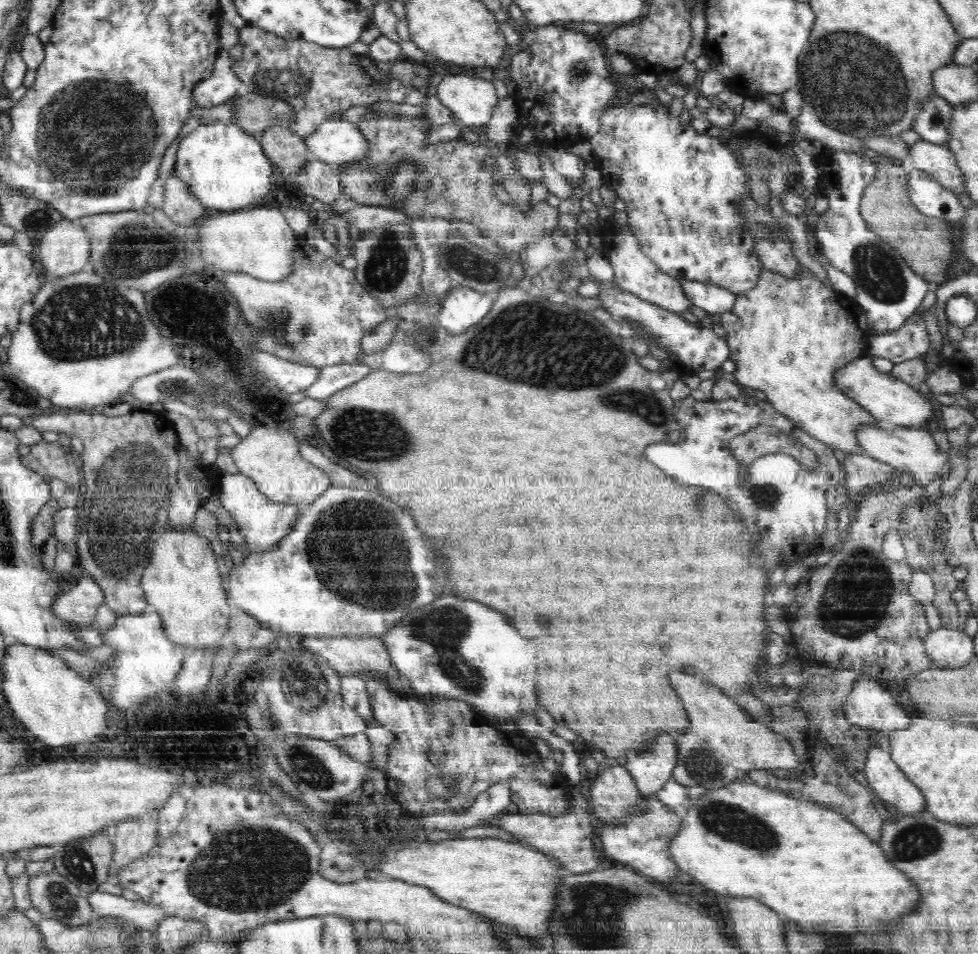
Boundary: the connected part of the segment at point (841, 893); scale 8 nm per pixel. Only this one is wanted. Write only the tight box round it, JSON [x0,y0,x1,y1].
[669,781,918,932]

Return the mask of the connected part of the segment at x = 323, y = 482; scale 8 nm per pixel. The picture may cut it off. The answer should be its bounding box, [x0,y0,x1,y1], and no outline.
[230,425,331,507]

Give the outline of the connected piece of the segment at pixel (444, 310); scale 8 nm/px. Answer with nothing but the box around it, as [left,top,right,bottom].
[436,286,497,334]

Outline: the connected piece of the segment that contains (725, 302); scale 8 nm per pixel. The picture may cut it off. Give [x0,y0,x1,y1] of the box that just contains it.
[681,281,737,314]

